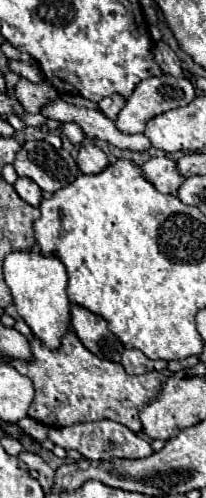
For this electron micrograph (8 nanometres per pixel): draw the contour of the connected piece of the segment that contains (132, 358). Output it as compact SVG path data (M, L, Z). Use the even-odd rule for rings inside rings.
M123 350L121 364L129 374L145 374L149 370L163 370L167 368L165 360L149 360L139 350Z

